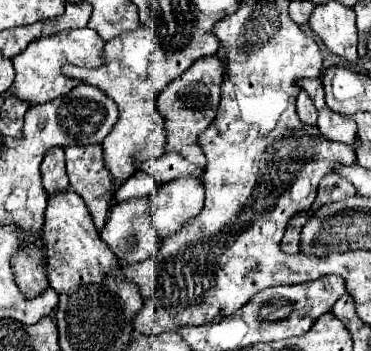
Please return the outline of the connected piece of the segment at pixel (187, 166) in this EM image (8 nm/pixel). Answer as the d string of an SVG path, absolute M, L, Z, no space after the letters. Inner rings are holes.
M166 152L160 158L148 160L142 164L142 170L148 172L152 176L152 180L156 180L156 184L166 184L180 176L202 176L202 172L204 172L202 168L184 160L178 152Z

